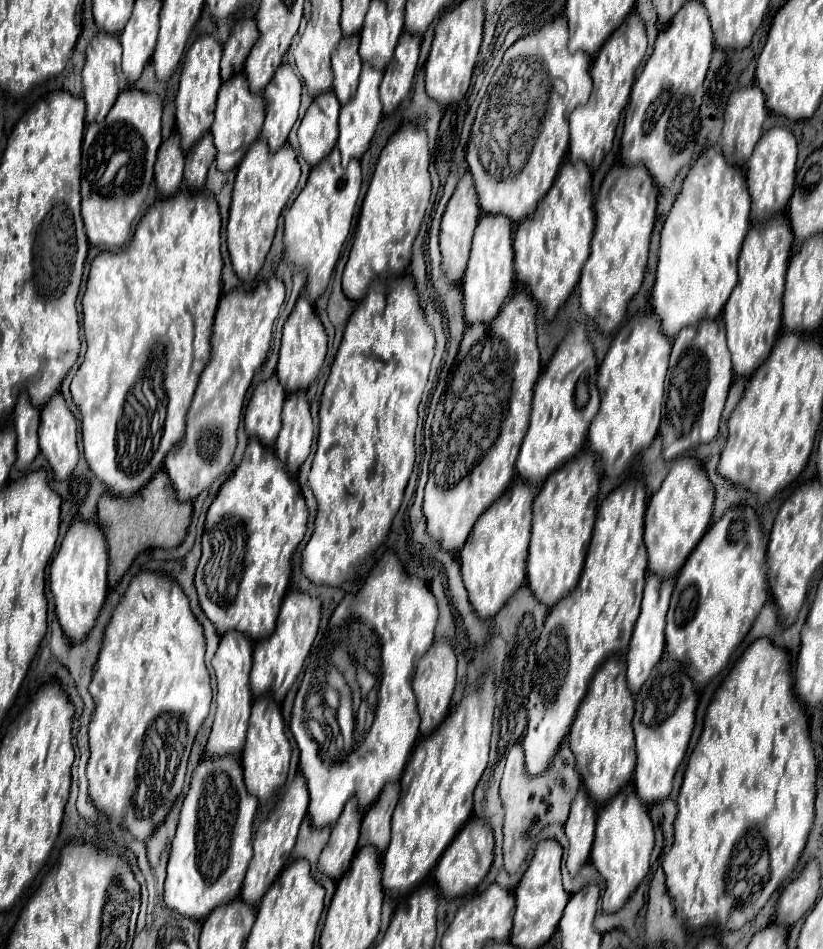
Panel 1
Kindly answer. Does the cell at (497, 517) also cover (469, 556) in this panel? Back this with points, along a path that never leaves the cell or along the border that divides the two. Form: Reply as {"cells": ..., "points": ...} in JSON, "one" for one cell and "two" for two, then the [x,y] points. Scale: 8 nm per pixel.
{"cells":"one","points":[[478,535]]}

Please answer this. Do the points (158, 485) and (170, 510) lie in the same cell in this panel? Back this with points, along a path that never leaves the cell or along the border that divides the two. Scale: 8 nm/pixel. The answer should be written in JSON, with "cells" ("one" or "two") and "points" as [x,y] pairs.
{"cells":"one","points":[[157,499]]}

